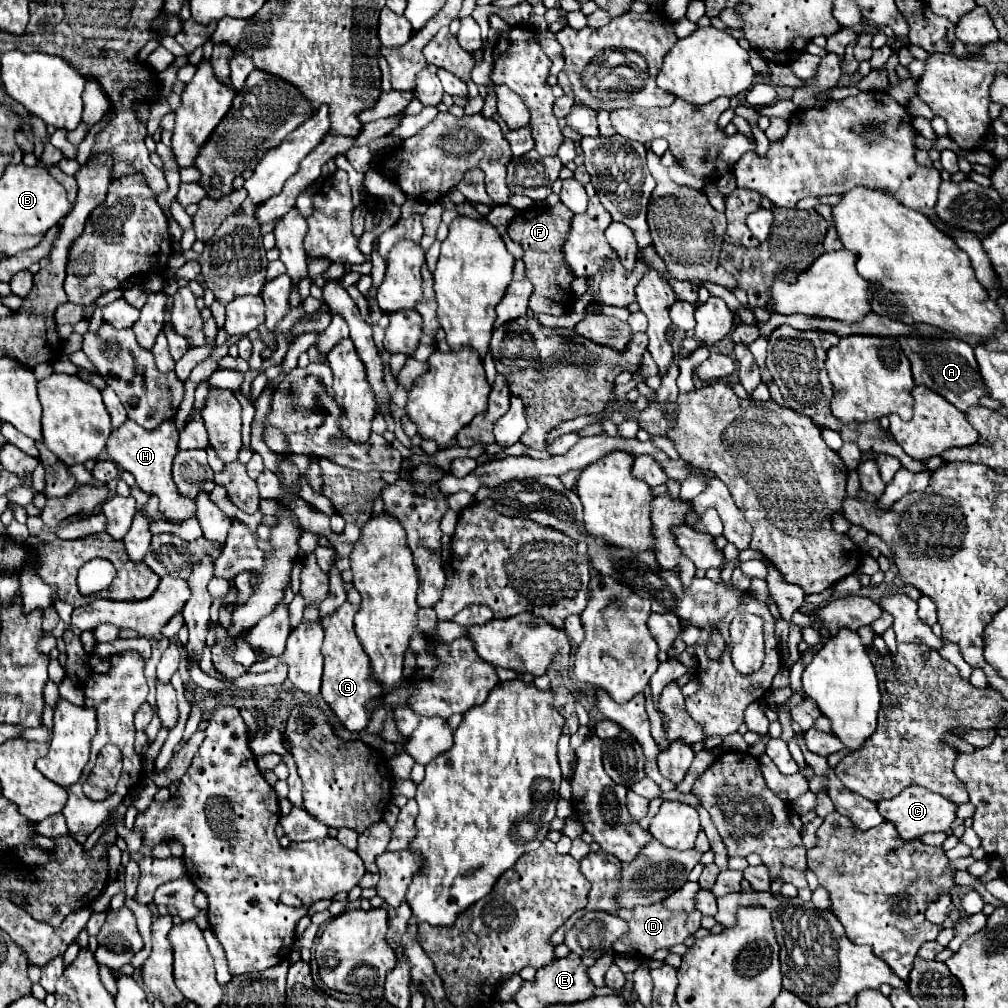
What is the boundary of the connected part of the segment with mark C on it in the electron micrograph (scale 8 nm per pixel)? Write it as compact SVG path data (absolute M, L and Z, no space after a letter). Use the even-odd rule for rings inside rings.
M920 785L906 787L890 801L880 801L878 811L886 821L892 821L896 825L896 829L904 841L918 839L924 833L940 833L940 831L944 833L950 829L950 825L956 819L956 805L950 799L940 797L938 793L932 793Z

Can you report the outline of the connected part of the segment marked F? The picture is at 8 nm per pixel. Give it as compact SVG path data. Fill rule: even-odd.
M562 203L550 205L536 205L532 209L520 211L508 225L507 233L524 247L524 263L528 279L534 285L534 295L530 298L528 307L534 313L546 313L554 317L562 317L570 313L574 305L572 293L572 271L568 271L568 263L564 263L564 255L560 247L564 247L564 239L568 239L568 227L572 221L572 211L568 211Z

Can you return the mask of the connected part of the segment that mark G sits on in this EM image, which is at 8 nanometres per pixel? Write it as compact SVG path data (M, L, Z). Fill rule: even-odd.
M344 603L332 617L326 617L322 621L324 625L324 679L322 679L322 697L332 709L332 713L338 717L342 727L346 727L352 733L360 733L368 727L372 719L372 711L368 709L368 701L380 699L384 691L380 691L380 685L372 675L368 675L368 657L364 655L364 649L360 647L360 641L354 633L354 615L358 611L358 605Z

